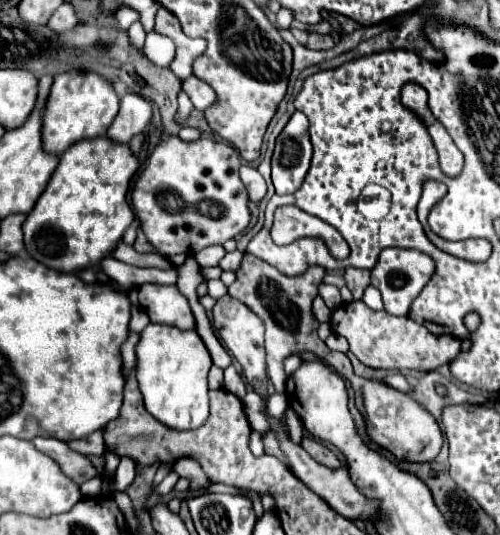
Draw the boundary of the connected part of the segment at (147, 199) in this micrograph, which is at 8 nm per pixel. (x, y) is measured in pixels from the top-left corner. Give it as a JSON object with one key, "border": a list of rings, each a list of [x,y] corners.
{"border":[[[170,136],[160,140],[156,150],[150,154],[146,168],[138,174],[134,190],[132,190],[132,206],[136,216],[140,218],[142,232],[148,242],[154,244],[160,254],[196,254],[202,248],[212,244],[224,244],[226,240],[234,240],[250,224],[248,210],[248,192],[238,176],[240,154],[226,142],[216,142],[212,138],[200,138],[196,142],[184,142],[178,136]]]}

